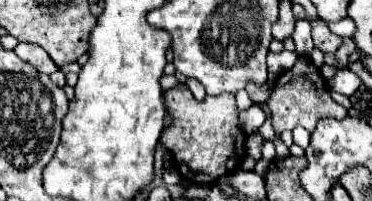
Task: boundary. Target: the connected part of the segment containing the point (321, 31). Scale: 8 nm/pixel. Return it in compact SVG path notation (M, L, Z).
M317 20L311 24L313 26L313 42L315 42L315 48L319 48L323 54L335 54L335 50L341 46L341 38L335 36L327 24L323 20Z

